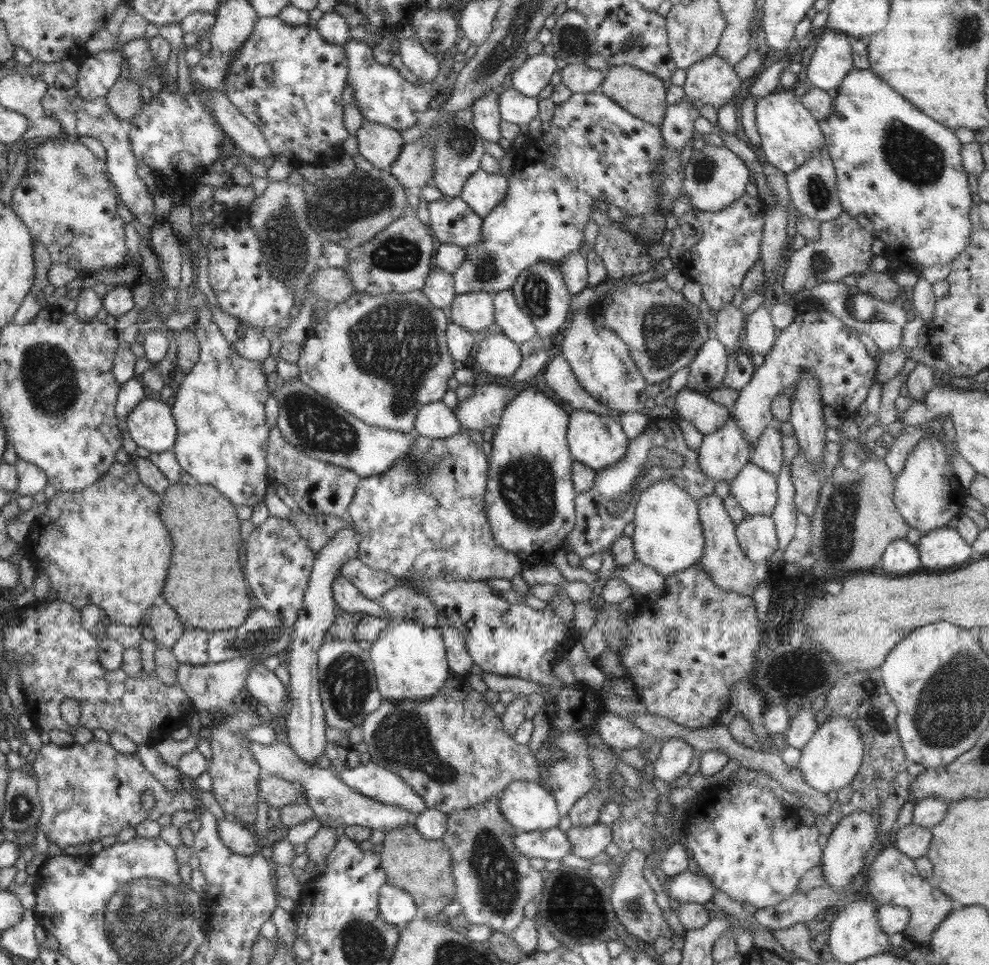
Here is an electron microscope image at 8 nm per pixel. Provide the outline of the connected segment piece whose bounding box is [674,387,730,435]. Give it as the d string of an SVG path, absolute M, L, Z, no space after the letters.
M687 387L676 394L674 405L680 416L704 435L716 432L729 419L730 412L725 406L716 404L705 394Z

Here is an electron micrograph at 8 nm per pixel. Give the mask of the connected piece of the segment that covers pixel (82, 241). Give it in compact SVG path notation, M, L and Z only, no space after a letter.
M64 135L47 139L28 150L27 166L22 181L11 198L12 211L28 227L34 243L42 244L56 264L65 264L84 277L106 266L120 267L128 261L123 220L118 215L116 192L107 172L106 162L99 160L79 140Z

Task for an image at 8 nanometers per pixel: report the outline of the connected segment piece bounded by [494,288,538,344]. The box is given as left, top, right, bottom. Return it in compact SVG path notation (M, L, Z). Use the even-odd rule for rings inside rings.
M511 288L494 294L494 316L501 332L518 344L538 336L536 325L518 307Z

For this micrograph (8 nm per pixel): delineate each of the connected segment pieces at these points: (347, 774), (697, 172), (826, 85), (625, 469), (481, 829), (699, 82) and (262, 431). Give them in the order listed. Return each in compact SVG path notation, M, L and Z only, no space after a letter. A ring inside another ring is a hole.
M371 760L353 769L342 769L336 776L363 796L408 811L411 825L414 825L420 812L427 808L424 799L412 791L406 781Z
M699 144L694 148L686 164L682 194L690 199L691 207L694 209L718 212L733 204L734 200L739 200L746 193L745 188L751 175L746 163L724 144L721 146Z
M828 28L822 32L807 68L810 86L825 91L838 89L842 79L854 69L848 37Z
M649 417L644 432L629 440L626 454L610 467L598 469L595 472L593 487L590 490L577 493L575 498L575 525L565 538L565 540L568 540L568 544L572 546L572 552L583 559L609 550L612 543L623 535L626 524L633 522L638 494L657 480L671 480L678 488L685 490L696 501L703 496L713 494L716 482L702 472L698 462L698 455L698 451L694 451L686 445L683 432L676 419Z
M500 796L448 815L443 841L451 854L455 902L461 904L467 925L484 924L511 937L524 920L524 906L542 892L545 873L534 869L512 842L514 828L499 811Z
M712 53L687 69L682 87L685 95L695 102L719 109L738 95L740 85L733 67Z
M212 321L206 326L196 324L195 337L200 347L199 359L190 372L180 379L176 398L171 407L177 426L176 444L172 451L180 468L191 474L195 482L213 486L234 506L254 508L264 499L271 479L271 471L266 462L270 428L266 425L264 411L264 403L270 395L268 393L270 385L266 384L267 376L262 371L262 361L240 356L232 343L224 339L218 325ZM246 484L254 486L254 494L250 497L242 494L242 486Z

